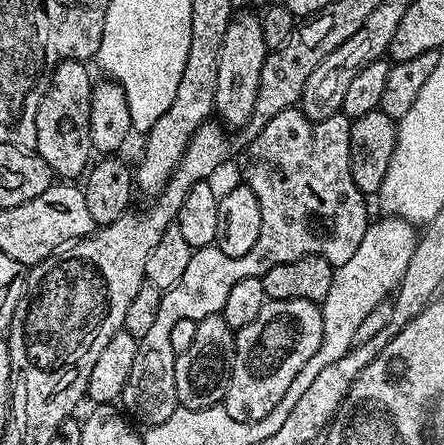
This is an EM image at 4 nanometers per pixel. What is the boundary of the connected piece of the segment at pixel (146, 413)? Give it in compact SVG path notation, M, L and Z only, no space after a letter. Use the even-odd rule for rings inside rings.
M289 107L283 113L271 117L271 121L263 125L261 132L245 148L243 183L251 189L251 193L255 193L255 197L259 197L259 241L255 241L255 246L248 253L243 253L243 257L227 257L227 253L223 253L216 245L196 248L183 277L179 277L179 281L175 281L175 285L171 285L171 289L162 294L159 313L150 331L143 333L143 337L137 341L135 365L131 365L131 377L127 377L127 385L119 400L120 406L138 424L145 423L146 428L154 427L167 421L167 417L171 417L171 413L178 409L175 393L175 361L178 354L171 349L171 329L174 324L183 318L199 320L208 315L220 315L223 305L227 305L232 287L238 281L247 281L247 277L260 279L267 273L267 269L275 269L275 265L283 265L308 255L321 255L334 268L339 268L353 256L355 249L359 249L359 241L363 241L363 233L367 233L371 216L365 208L367 197L351 177L350 122L343 113L331 115L325 120L311 120L297 107Z

